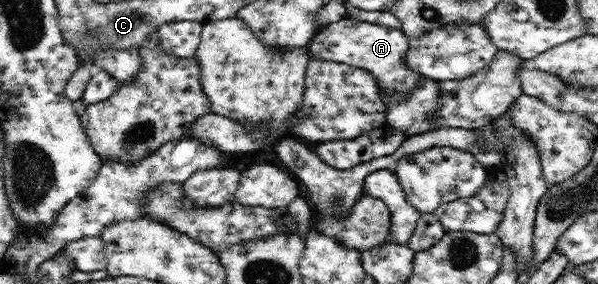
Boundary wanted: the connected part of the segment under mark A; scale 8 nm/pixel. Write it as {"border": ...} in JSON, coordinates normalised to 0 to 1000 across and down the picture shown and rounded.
{"border":[[[577,56],[567,77],[533,99],[513,158],[523,208],[612,239],[630,271],[632,296],[657,303],[667,317],[682,313],[701,268],[697,257],[679,246],[672,225],[672,197],[681,151],[681,120],[669,106],[637,95],[600,63]]]}

